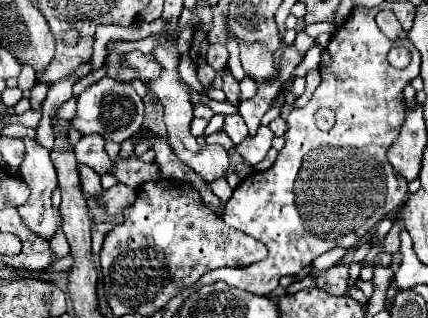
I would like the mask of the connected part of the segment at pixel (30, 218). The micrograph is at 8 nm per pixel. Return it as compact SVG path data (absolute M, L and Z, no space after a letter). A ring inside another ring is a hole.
M23 136L21 142L25 144L25 154L23 154L23 162L19 166L19 172L21 172L21 178L29 184L31 188L31 198L27 204L19 206L19 216L23 218L23 222L39 236L43 238L51 238L55 234L55 230L61 226L61 214L59 210L55 210L51 206L51 192L57 188L57 174L55 174L55 166L49 158L49 150L39 146L35 140Z

